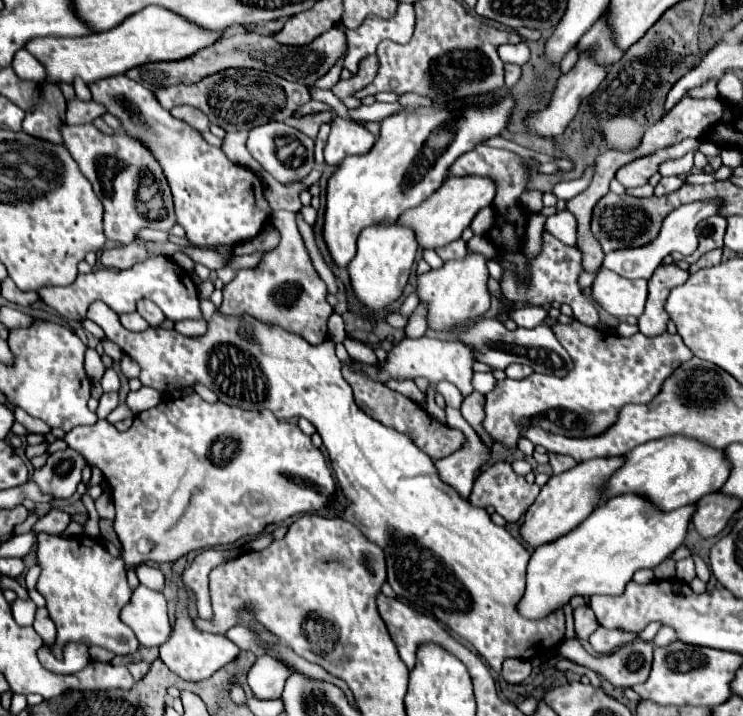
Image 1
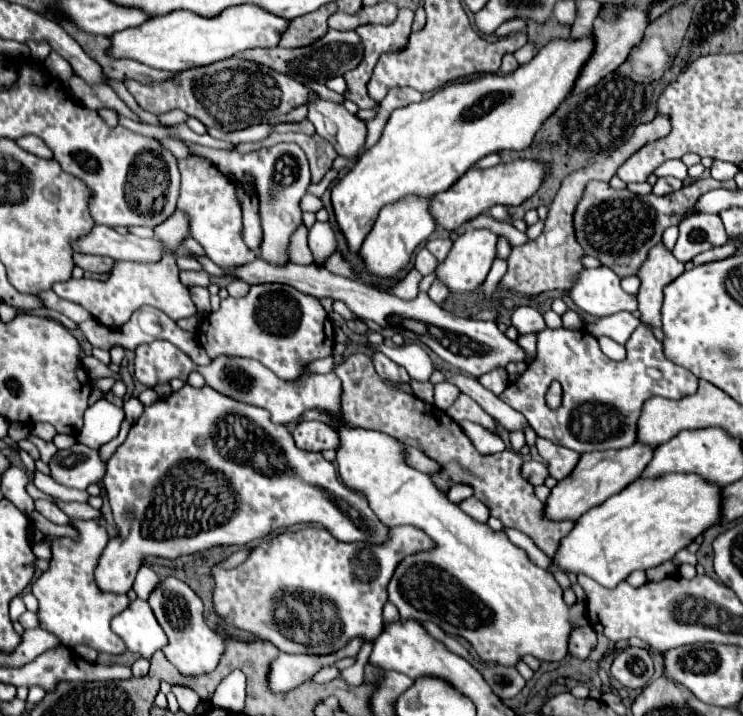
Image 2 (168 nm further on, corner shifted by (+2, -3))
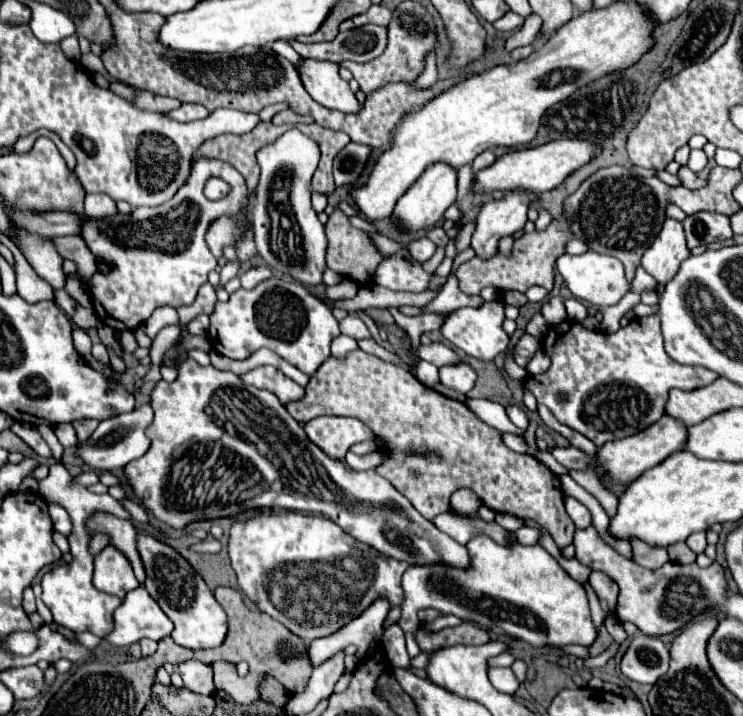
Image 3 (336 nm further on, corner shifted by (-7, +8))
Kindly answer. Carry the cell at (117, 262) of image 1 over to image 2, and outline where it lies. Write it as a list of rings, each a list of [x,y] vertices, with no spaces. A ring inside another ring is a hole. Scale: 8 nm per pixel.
[[[75,254],[75,264],[89,272],[109,272],[115,266],[115,262],[105,256],[85,256],[85,254]]]

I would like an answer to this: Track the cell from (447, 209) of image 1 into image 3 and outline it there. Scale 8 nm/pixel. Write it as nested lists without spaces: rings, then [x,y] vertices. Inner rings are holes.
[[[560,139],[560,141],[550,141],[540,147],[532,149],[522,149],[522,151],[508,151],[500,159],[496,159],[494,165],[478,171],[474,175],[476,179],[476,189],[474,193],[490,193],[490,191],[510,191],[516,187],[524,187],[534,193],[546,193],[562,185],[562,181],[572,175],[576,169],[582,165],[590,163],[598,153],[600,153],[598,143],[582,141],[582,139]]]

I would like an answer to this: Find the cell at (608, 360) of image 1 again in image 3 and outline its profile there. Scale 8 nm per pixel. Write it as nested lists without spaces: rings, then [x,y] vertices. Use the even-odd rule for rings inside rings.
[[[650,315],[650,323],[632,319],[616,333],[588,331],[574,321],[552,325],[542,341],[552,365],[546,373],[528,377],[524,387],[530,389],[536,401],[546,405],[560,423],[580,431],[596,447],[640,433],[664,415],[670,389],[684,385],[684,391],[692,391],[718,379],[718,373],[706,367],[672,361],[664,351],[658,325],[658,315]],[[560,395],[564,401],[558,401]],[[594,423],[596,427],[590,427]]]

